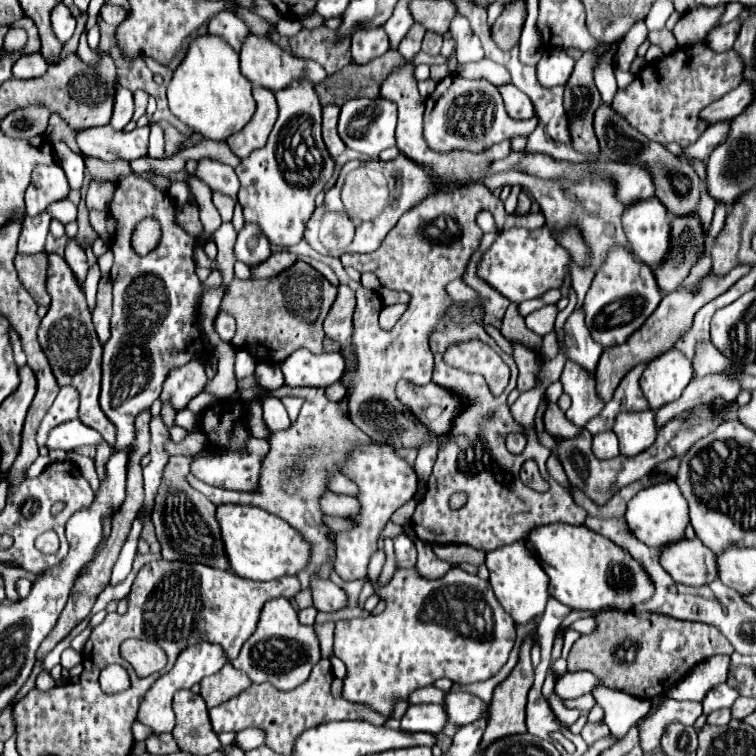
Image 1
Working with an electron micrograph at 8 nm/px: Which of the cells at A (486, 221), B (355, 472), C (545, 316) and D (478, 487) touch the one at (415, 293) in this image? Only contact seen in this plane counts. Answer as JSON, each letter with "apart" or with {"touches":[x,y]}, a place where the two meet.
{"A":{"touches":[492,216]},"B":{"touches":[385,444]},"C":"apart","D":{"touches":[435,330]}}

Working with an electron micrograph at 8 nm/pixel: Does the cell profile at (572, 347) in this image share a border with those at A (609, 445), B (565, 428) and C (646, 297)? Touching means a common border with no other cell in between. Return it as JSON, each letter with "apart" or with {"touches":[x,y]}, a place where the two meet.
{"A":"apart","B":"apart","C":{"touches":[589,330]}}

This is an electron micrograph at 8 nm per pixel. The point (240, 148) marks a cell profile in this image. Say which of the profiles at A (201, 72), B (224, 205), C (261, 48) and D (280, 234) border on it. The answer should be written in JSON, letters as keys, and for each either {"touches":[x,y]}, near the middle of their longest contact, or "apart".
{"A":{"touches":[250,119]},"B":"apart","C":{"touches":[264,88]},"D":{"touches":[271,130]}}

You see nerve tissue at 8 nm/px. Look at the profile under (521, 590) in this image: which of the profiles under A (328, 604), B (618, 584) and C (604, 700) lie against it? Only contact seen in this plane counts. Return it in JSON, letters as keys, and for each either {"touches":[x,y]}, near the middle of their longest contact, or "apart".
{"A":"apart","B":{"touches":[539,563]},"C":"apart"}

